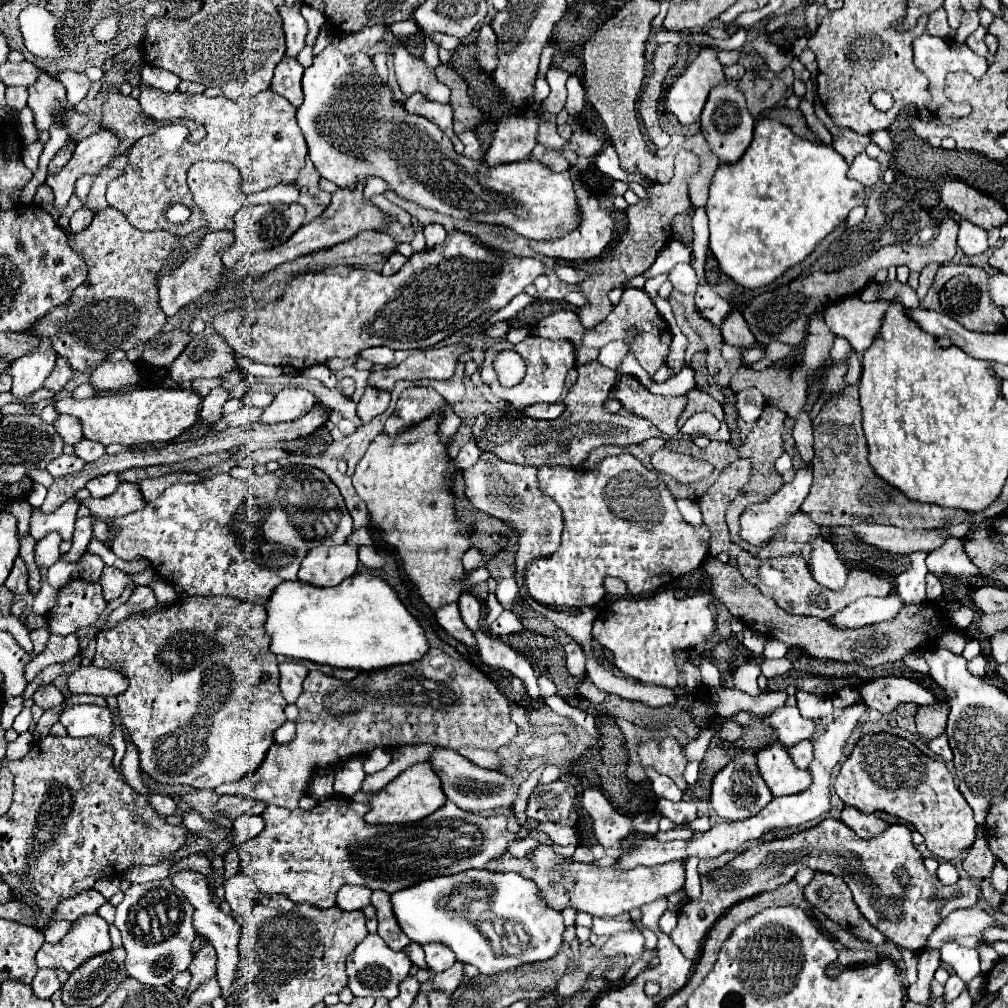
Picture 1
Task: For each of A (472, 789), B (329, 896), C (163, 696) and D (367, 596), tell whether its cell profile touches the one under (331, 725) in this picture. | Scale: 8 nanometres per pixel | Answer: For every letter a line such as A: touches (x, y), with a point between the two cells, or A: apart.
A: touches (446, 747)
B: touches (283, 807)
C: touches (256, 768)
D: touches (395, 664)

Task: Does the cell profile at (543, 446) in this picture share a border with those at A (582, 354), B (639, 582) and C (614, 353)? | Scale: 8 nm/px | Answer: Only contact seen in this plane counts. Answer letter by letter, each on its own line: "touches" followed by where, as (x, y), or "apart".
A: touches (586, 362)
B: touches (558, 465)
C: touches (605, 365)

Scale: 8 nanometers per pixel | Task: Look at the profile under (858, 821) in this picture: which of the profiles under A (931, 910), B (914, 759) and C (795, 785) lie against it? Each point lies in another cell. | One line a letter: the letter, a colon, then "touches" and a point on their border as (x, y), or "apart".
A: touches (862, 836)
B: touches (860, 810)
C: apart

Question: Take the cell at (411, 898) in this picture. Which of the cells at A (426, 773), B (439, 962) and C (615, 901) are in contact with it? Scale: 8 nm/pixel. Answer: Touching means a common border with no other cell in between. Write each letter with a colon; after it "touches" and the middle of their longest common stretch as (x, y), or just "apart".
A: apart
B: touches (443, 944)
C: touches (530, 879)

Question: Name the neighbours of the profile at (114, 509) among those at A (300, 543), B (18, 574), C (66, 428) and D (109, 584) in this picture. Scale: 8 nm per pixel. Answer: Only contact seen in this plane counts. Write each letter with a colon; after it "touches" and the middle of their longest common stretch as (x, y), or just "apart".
A: touches (126, 514)
B: apart
C: apart
D: apart

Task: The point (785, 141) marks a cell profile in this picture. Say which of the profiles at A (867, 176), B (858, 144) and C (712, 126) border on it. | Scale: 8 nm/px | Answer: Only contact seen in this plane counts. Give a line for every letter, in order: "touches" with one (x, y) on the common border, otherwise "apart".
A: touches (855, 180)
B: touches (840, 154)
C: touches (745, 149)

